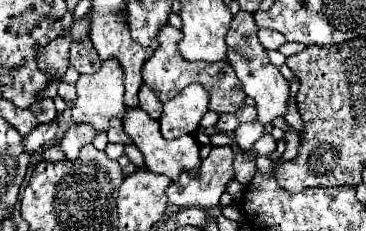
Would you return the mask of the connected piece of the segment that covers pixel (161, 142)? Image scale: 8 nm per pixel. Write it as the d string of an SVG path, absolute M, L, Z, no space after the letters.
M129 108L125 112L123 124L125 124L125 132L131 136L133 144L141 150L141 154L145 158L145 168L149 172L165 174L165 176L169 176L173 180L179 178L181 172L189 172L191 176L195 176L199 172L201 158L199 158L199 144L197 144L195 136L181 136L181 138L175 138L175 140L165 140L161 136L159 122L149 118L149 114L145 110L141 110L141 108Z

